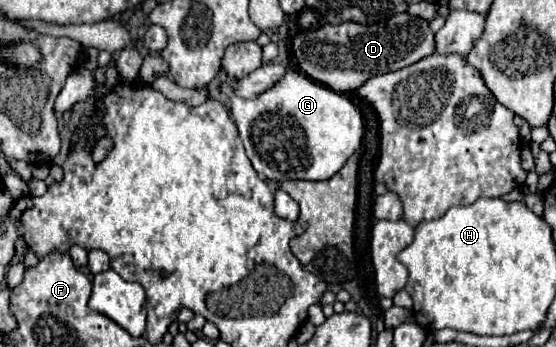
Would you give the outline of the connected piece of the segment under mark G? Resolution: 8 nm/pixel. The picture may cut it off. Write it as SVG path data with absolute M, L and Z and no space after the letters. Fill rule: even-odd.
M288 71L280 83L256 99L234 95L232 117L258 175L278 183L286 179L330 179L352 153L361 149L365 131L362 113L346 95L308 79L300 71Z

